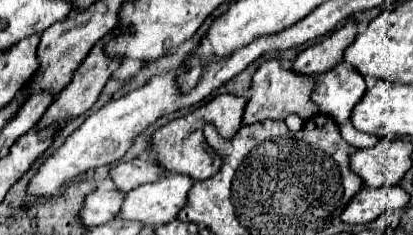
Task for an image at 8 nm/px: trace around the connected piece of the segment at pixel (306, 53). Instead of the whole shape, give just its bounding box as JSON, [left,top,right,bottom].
[292,19,358,75]

